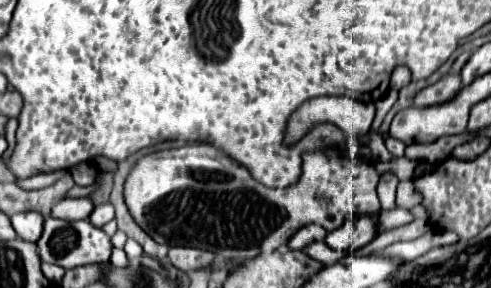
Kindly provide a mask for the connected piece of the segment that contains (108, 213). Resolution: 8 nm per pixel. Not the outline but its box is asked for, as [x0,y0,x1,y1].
[90,202,114,228]

